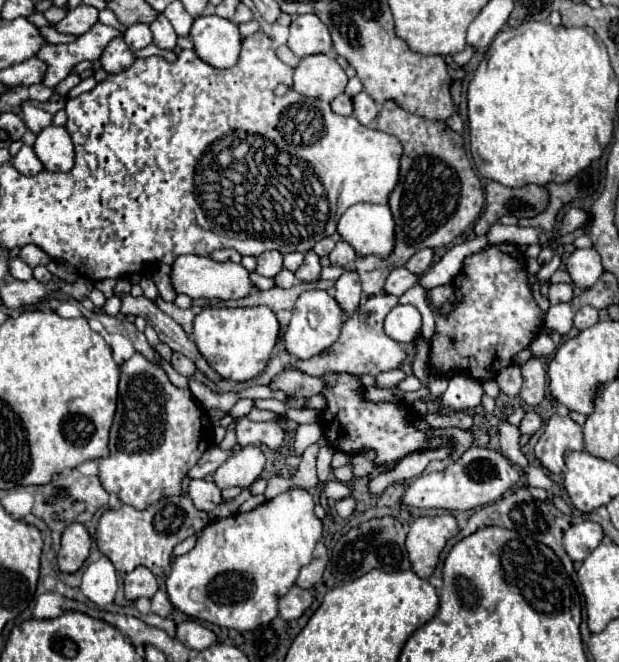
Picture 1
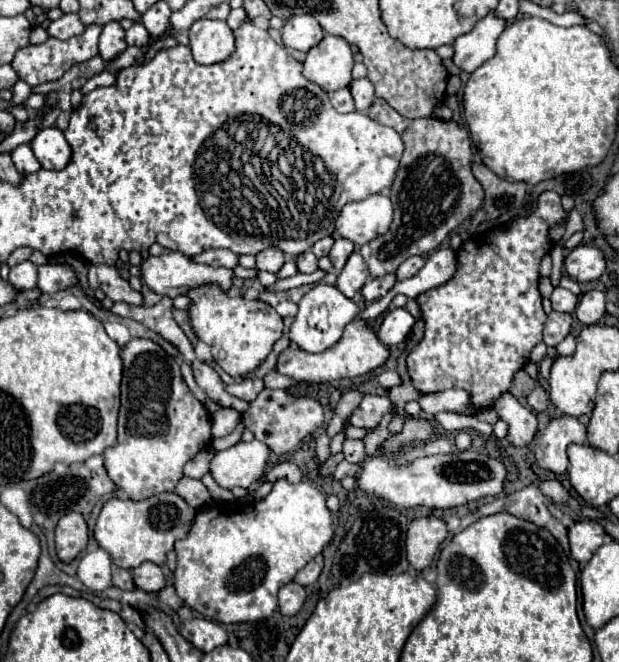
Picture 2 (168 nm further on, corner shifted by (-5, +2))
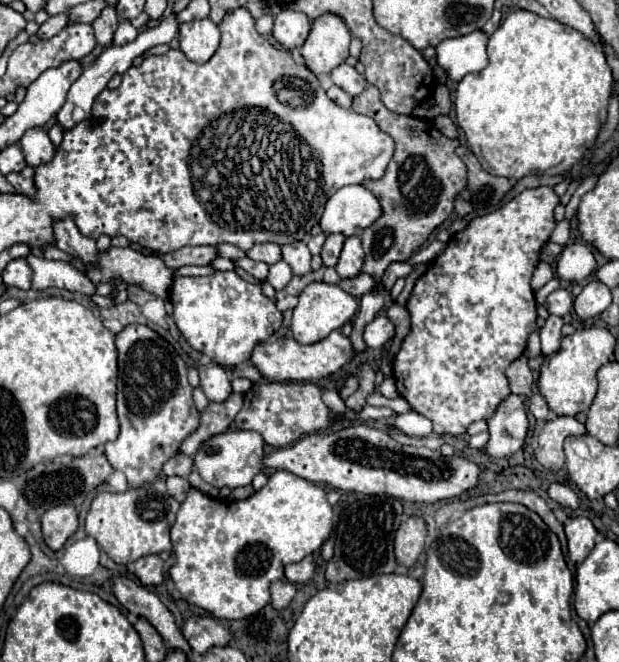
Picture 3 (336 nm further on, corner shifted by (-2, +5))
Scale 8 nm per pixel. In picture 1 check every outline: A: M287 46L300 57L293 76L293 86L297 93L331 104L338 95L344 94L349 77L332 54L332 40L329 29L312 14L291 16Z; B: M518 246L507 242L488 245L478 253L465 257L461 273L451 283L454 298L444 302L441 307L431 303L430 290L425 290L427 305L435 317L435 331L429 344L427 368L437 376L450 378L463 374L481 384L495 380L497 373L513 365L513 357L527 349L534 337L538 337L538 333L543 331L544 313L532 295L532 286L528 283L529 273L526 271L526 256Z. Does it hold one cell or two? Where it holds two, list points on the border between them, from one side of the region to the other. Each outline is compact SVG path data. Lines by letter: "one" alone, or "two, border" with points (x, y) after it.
A: two, border (331, 53), (316, 52), (301, 58)
B: one

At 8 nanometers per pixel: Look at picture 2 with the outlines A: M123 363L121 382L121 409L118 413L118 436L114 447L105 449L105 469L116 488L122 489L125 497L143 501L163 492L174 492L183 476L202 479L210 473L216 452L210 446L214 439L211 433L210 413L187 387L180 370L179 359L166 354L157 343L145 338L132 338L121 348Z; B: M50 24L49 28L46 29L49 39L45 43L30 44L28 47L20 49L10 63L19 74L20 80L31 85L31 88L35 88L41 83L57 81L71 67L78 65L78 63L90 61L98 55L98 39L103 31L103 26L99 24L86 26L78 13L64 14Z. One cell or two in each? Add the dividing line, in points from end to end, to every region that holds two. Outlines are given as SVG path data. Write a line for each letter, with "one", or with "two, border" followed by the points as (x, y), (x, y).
A: two, border (210, 447), (200, 450), (183, 467), (184, 475)
B: two, border (86, 26), (82, 32), (68, 38), (62, 39), (49, 36)

